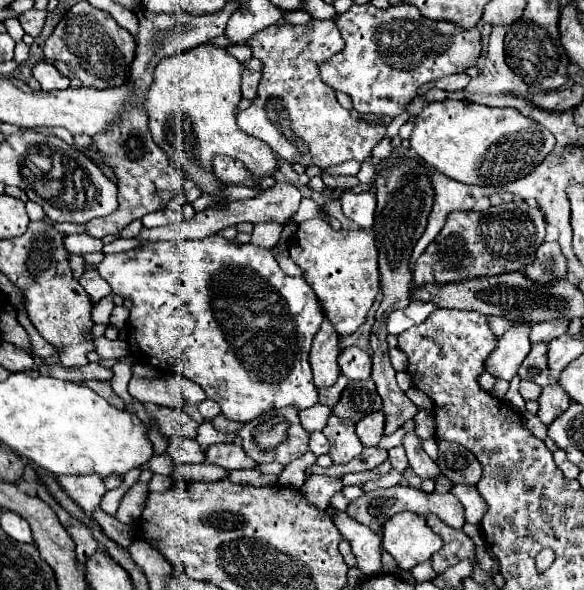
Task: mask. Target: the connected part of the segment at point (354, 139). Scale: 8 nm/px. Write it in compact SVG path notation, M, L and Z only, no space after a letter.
M311 19L307 25L269 25L265 31L253 35L247 45L251 47L253 57L261 59L265 65L257 97L249 109L237 115L237 123L247 135L265 141L287 163L301 163L303 167L317 165L325 169L329 163L337 165L349 159L363 163L371 157L371 149L385 137L385 125L367 125L365 121L351 119L349 111L337 103L335 91L321 81L317 71L317 63L325 61L329 55L341 51L343 47L343 39L337 27L333 27L331 19Z

